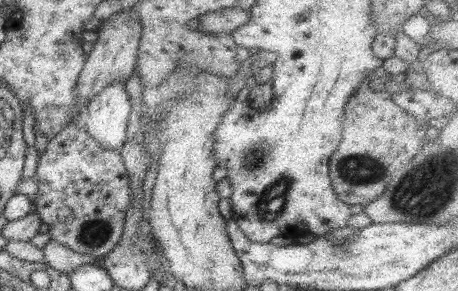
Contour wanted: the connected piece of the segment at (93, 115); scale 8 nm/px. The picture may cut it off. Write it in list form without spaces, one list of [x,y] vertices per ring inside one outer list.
[[[111,83],[96,94],[85,108],[82,120],[84,129],[103,149],[118,151],[128,142],[127,122],[131,114],[131,102],[125,91],[125,83]]]

